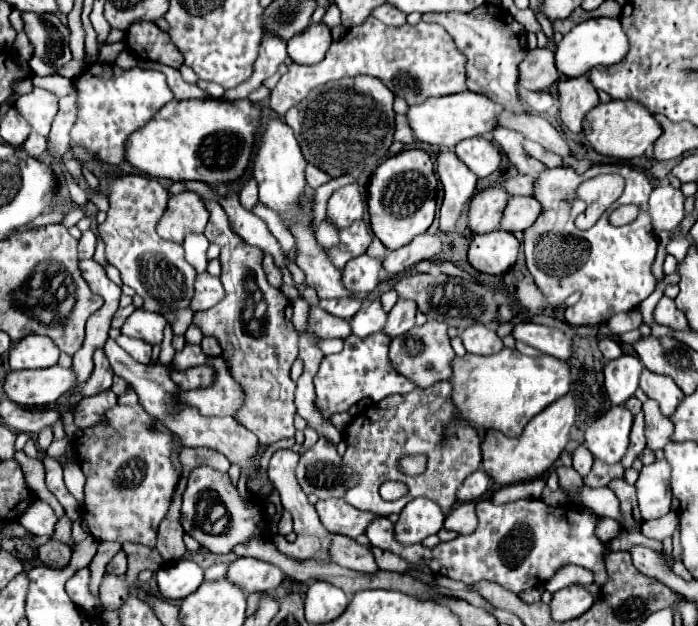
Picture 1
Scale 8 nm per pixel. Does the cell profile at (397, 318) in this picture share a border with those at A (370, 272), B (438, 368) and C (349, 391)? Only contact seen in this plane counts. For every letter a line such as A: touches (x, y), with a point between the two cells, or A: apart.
A: apart
B: touches (403, 333)
C: touches (386, 334)

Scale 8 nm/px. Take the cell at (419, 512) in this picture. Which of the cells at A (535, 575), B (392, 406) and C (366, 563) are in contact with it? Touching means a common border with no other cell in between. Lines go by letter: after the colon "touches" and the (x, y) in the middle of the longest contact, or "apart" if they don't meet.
A: touches (400, 542)
B: touches (427, 497)
C: apart

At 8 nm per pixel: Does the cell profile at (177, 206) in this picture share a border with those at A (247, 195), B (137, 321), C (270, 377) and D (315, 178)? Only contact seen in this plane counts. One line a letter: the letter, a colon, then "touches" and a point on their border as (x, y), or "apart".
A: apart
B: apart
C: touches (208, 215)
D: apart

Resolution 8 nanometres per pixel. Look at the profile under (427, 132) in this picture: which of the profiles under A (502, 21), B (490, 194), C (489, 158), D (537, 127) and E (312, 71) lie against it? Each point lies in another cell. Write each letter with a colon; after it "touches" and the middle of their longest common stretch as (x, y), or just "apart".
A: touches (486, 96)
B: apart
C: touches (467, 138)
D: touches (498, 116)
E: touches (438, 96)

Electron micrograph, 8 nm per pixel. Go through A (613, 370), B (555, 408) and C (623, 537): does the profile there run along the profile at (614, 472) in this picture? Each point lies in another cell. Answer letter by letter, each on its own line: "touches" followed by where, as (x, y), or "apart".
A: apart
B: apart
C: apart

